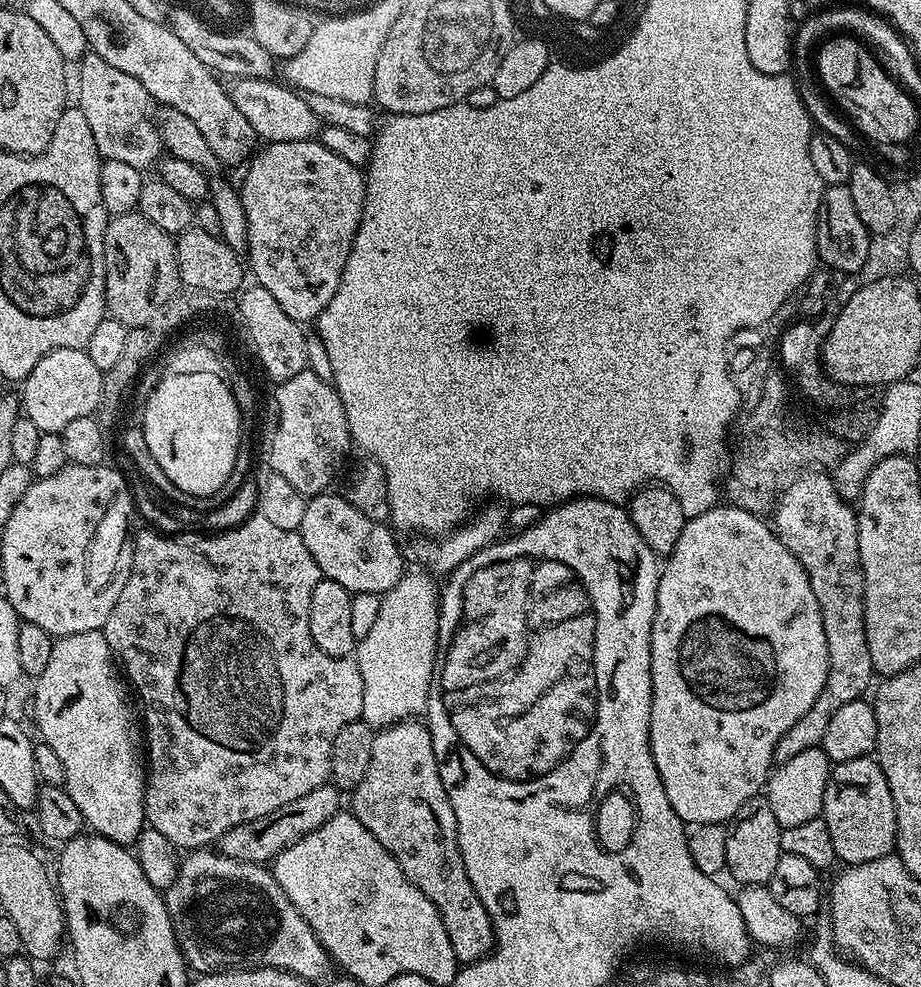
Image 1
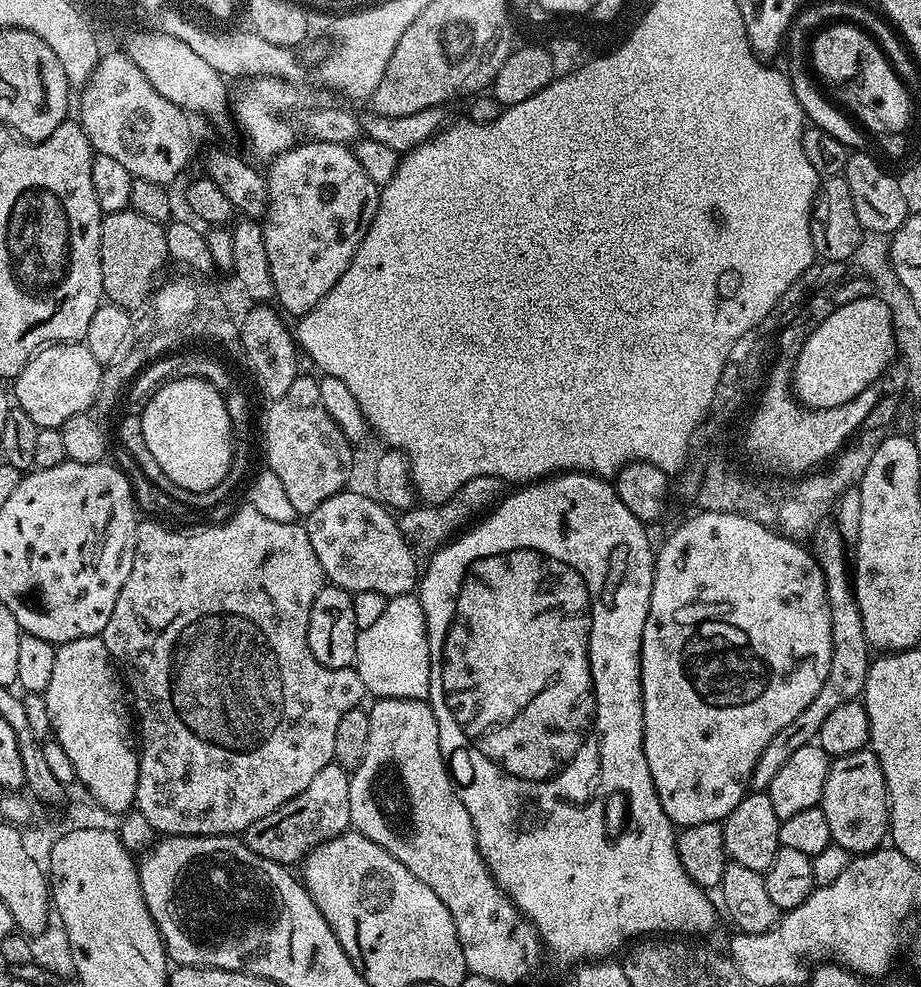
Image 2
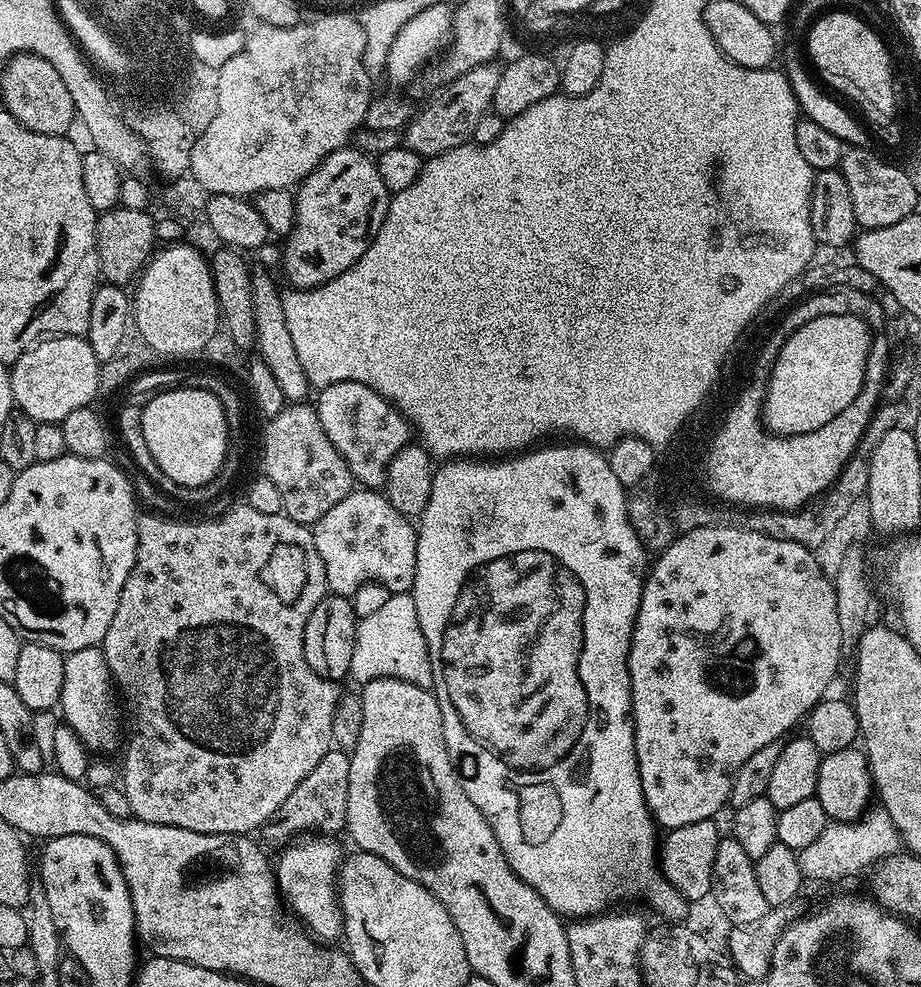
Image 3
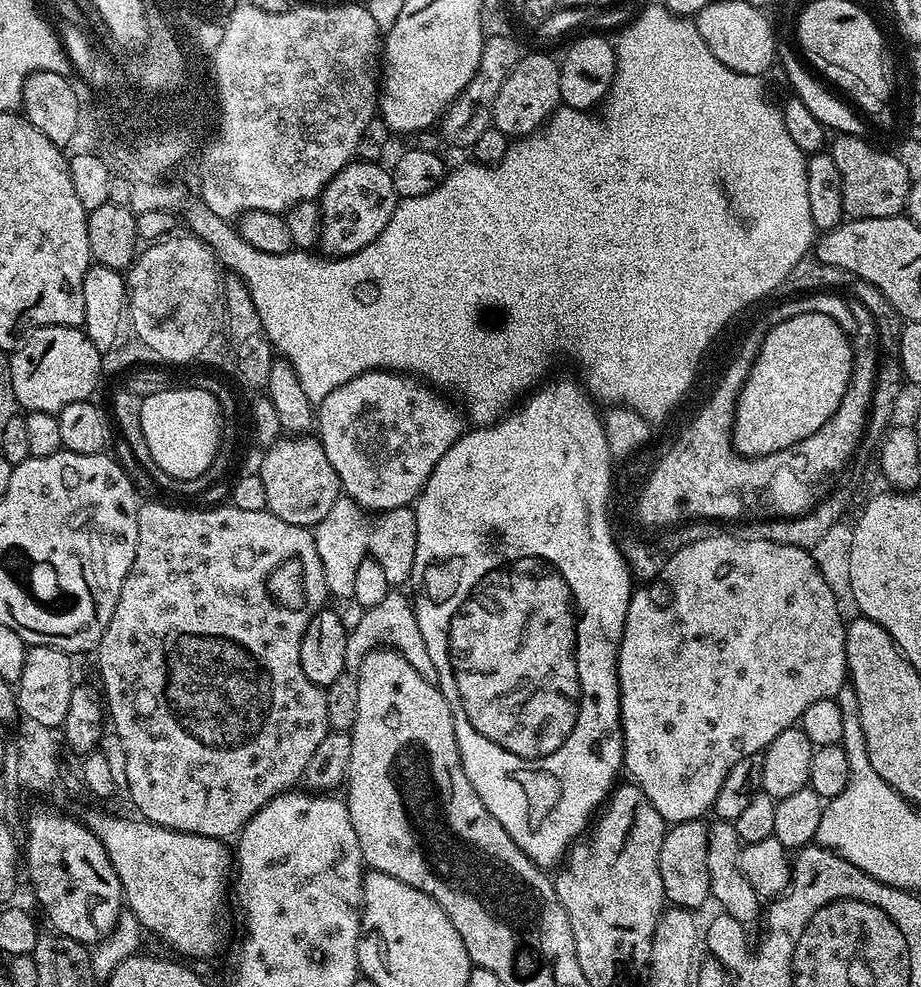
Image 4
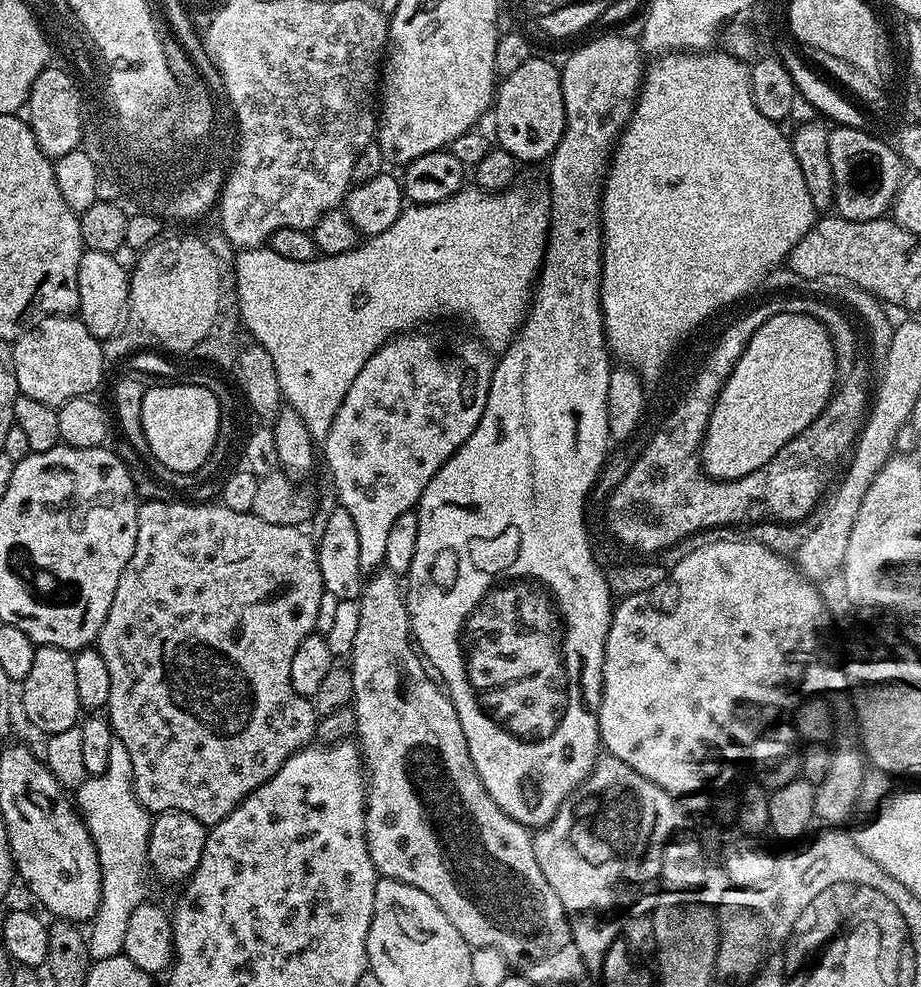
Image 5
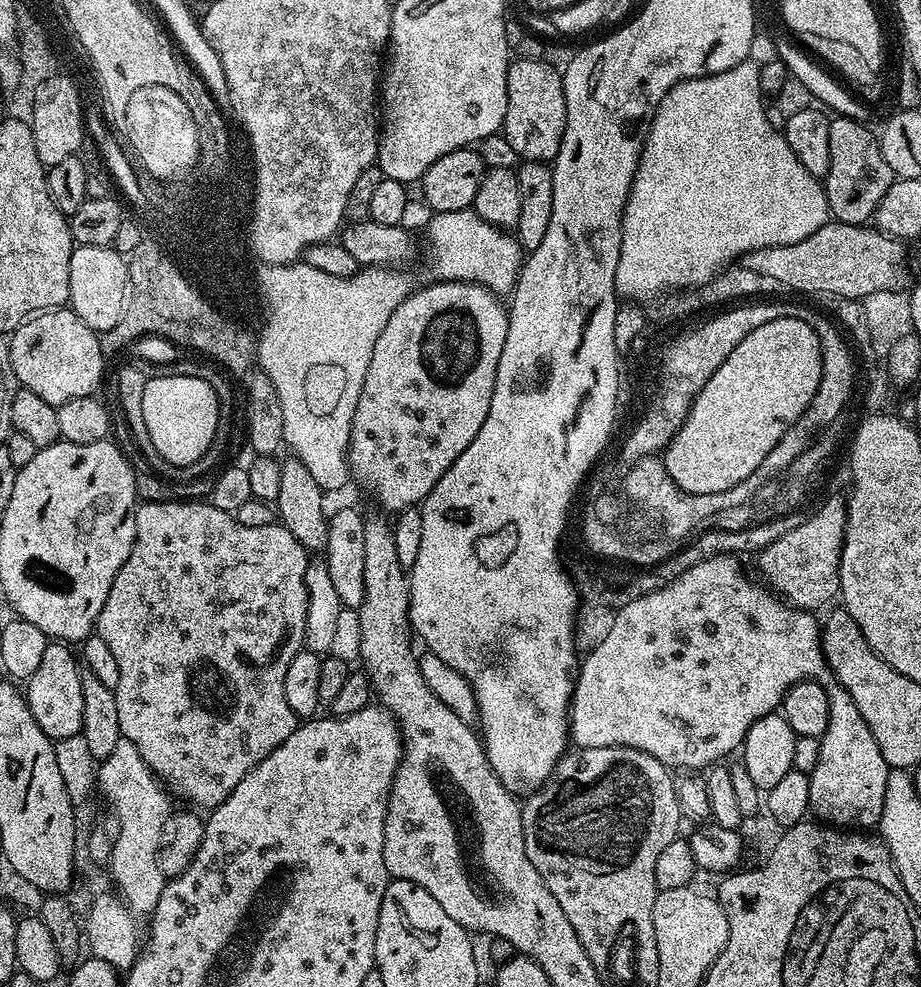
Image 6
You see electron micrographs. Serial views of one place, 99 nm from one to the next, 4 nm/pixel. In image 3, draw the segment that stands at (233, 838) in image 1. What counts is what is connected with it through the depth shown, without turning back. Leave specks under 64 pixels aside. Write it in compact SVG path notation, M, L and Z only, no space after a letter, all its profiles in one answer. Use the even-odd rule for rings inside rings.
M331 748L322 756L318 765L298 782L298 790L274 810L271 818L264 823L263 843L287 846L305 834L335 835L345 829L347 795L349 793L349 762L351 757L343 749Z

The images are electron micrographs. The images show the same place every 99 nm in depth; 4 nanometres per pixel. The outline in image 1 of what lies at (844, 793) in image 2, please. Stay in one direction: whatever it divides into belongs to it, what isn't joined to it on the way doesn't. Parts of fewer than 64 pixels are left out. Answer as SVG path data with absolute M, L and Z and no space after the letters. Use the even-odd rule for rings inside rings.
M863 756L831 765L822 819L830 830L834 854L841 865L874 862L874 858L893 855L896 847L894 794L890 794L890 782L886 782L886 774L882 774L877 760Z

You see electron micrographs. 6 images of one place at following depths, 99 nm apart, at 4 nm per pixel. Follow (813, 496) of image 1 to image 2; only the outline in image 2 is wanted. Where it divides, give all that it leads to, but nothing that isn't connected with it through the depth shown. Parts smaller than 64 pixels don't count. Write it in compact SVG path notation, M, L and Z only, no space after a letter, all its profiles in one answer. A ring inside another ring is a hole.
M820 526L815 529L814 537L816 541L810 544L814 553L816 563L824 572L824 593L830 606L830 630L832 631L832 665L830 674L826 674L826 682L822 682L822 690L818 690L810 706L794 718L794 722L789 722L787 726L782 726L774 738L770 738L770 743L762 754L758 754L758 762L754 762L752 779L750 781L751 791L767 792L770 782L774 782L774 774L778 774L778 769L801 747L813 743L819 737L822 730L822 722L826 722L826 717L831 714L842 702L860 700L864 687L866 686L866 674L870 663L870 645L866 638L866 630L862 630L862 614L858 610L856 593L850 583L850 560L844 557L846 545L844 539L840 537L839 527L824 528Z

